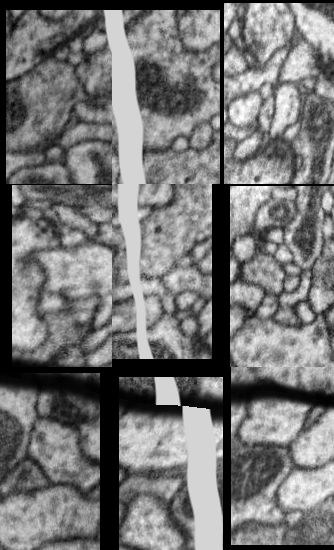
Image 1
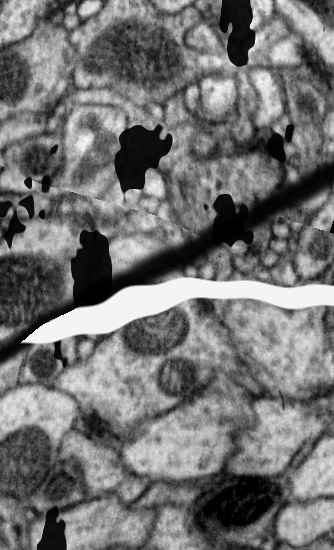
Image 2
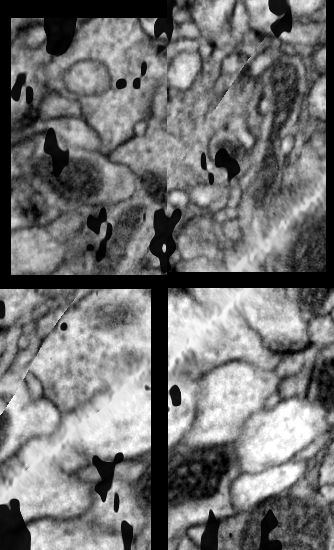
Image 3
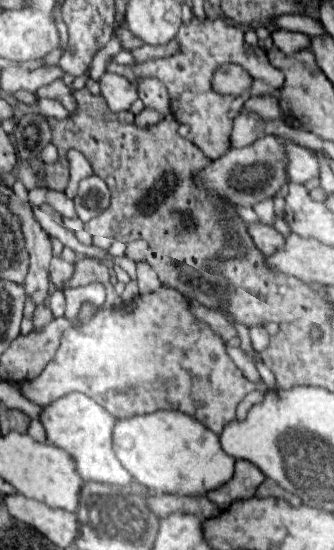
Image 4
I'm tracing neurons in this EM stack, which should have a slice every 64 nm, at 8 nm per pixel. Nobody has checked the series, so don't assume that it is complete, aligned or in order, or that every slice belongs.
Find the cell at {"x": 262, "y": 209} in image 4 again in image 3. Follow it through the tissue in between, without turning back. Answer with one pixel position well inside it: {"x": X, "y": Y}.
{"x": 46, "y": 217}

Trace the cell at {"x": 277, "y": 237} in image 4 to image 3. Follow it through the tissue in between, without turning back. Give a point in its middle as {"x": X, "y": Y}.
{"x": 69, "y": 223}

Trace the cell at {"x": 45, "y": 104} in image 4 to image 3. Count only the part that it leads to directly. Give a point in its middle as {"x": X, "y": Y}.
{"x": 260, "y": 65}

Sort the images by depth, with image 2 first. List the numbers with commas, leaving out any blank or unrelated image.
2, 1, 3, 4

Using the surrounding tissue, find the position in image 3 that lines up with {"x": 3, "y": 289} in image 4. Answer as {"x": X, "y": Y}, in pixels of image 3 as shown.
{"x": 291, "y": 239}

